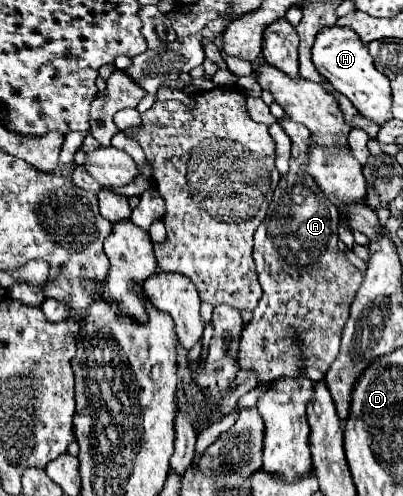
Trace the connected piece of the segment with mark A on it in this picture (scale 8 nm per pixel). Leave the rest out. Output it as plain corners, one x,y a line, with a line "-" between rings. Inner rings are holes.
290,118
278,120
278,124
294,144
290,170
274,190
266,220
254,236
254,264
262,298
254,308
254,318
242,330
238,362
246,370
256,370
260,382
272,382
282,376
296,376
304,368
304,364
298,364
298,356
304,352
304,372
310,380
318,382
338,358
342,328
364,274
336,246
338,208
334,208
316,180
300,170
300,164
306,162
310,132
-
294,340
300,340
300,344
294,344

